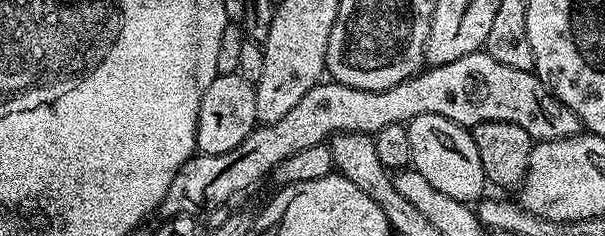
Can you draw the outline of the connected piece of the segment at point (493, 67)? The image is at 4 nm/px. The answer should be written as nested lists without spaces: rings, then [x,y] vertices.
[[[486,50],[473,54],[465,54],[465,58],[457,58],[457,62],[445,62],[434,66],[424,67],[407,80],[402,80],[397,86],[389,86],[385,90],[357,90],[353,86],[345,86],[334,82],[320,82],[313,85],[308,93],[300,100],[300,104],[293,107],[289,114],[285,114],[280,121],[272,124],[260,123],[233,150],[225,150],[225,154],[196,154],[187,160],[177,170],[173,182],[169,182],[169,190],[165,194],[161,205],[164,217],[193,216],[216,208],[218,204],[228,203],[238,192],[251,188],[262,176],[270,177],[278,168],[279,163],[297,150],[305,150],[305,146],[317,146],[330,141],[337,132],[366,132],[374,134],[385,130],[385,126],[407,124],[421,114],[437,114],[441,118],[449,118],[449,122],[461,125],[468,130],[476,128],[481,122],[513,122],[521,126],[530,134],[532,141],[549,141],[567,139],[581,132],[581,125],[577,114],[569,110],[569,106],[560,104],[555,93],[550,92],[534,72],[513,70],[513,66],[504,66],[497,62]]]

